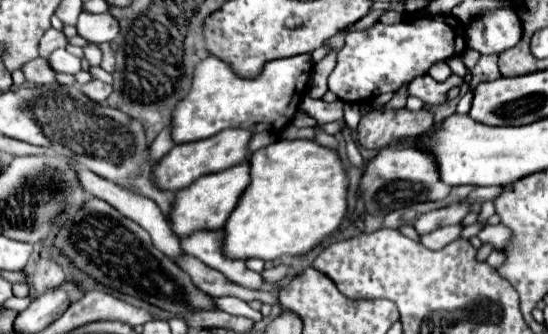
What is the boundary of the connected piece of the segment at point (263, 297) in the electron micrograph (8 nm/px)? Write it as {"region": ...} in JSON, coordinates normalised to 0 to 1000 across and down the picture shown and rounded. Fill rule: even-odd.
{"region":[[[323,763],[323,769],[316,769],[316,781],[323,781],[323,793],[330,793],[330,805],[338,805],[338,817],[345,817],[352,853],[359,853],[378,883],[389,883],[389,889],[425,883],[425,889],[436,889],[443,901],[473,895],[476,907],[491,907],[491,913],[505,907],[505,889],[498,877],[491,877],[491,871],[465,871],[465,865],[447,865],[447,859],[425,853],[400,811],[374,799],[356,769]]]}

